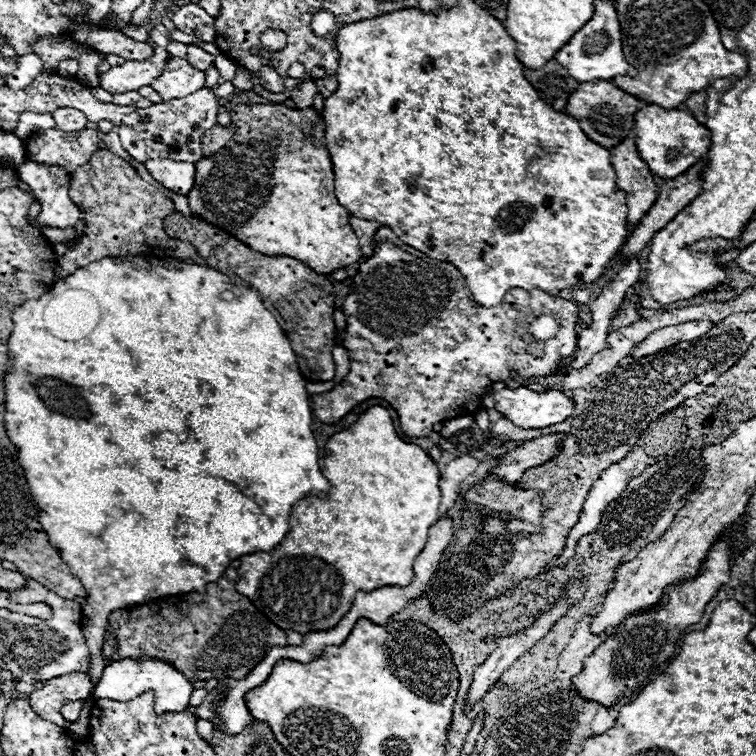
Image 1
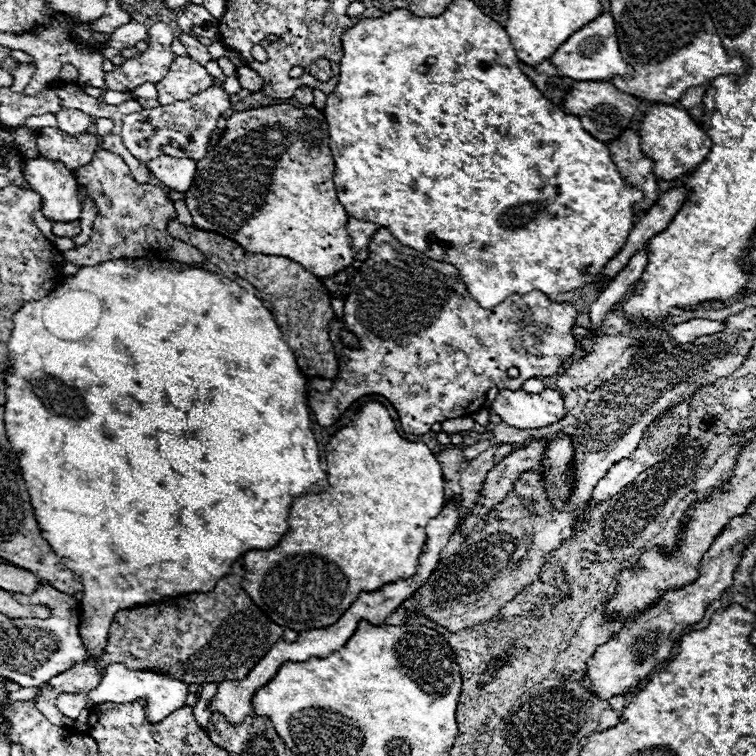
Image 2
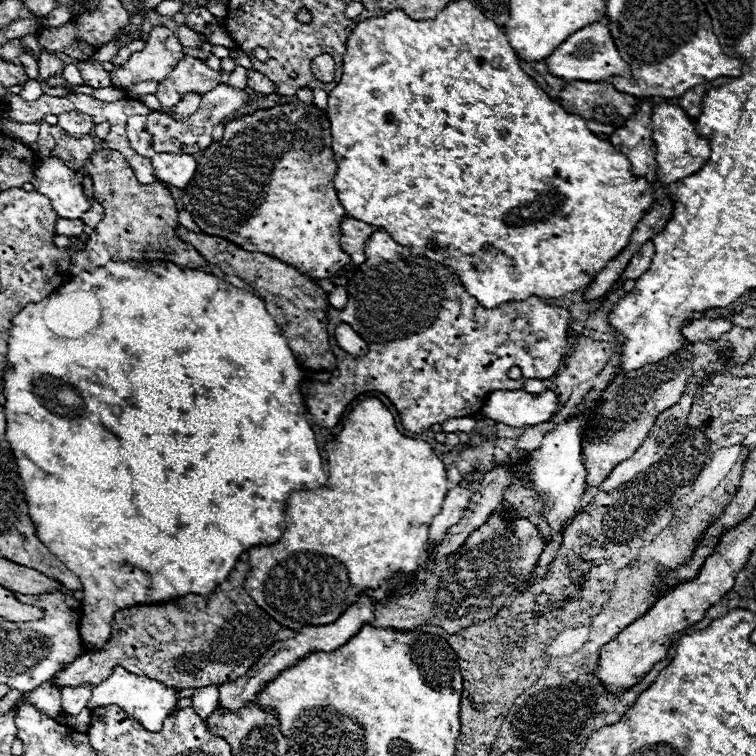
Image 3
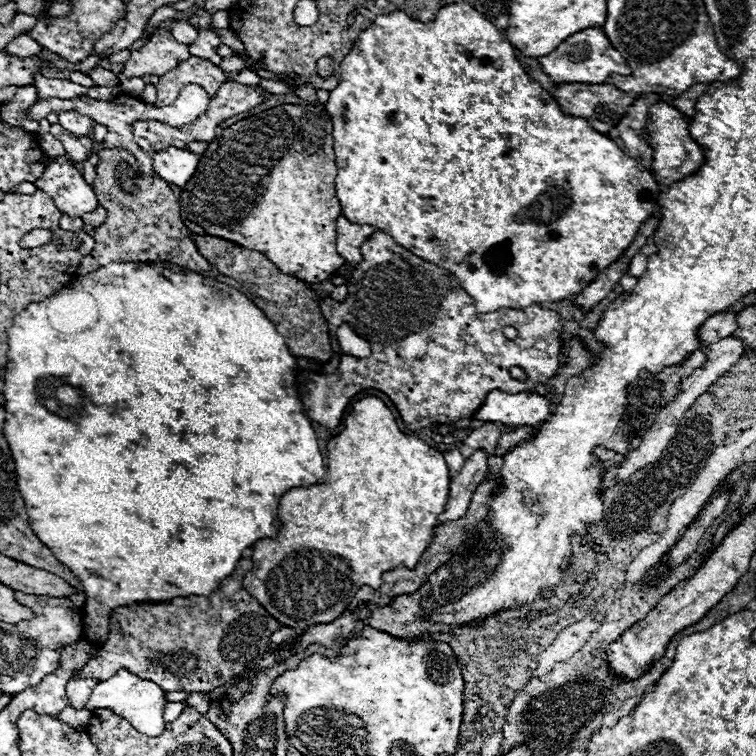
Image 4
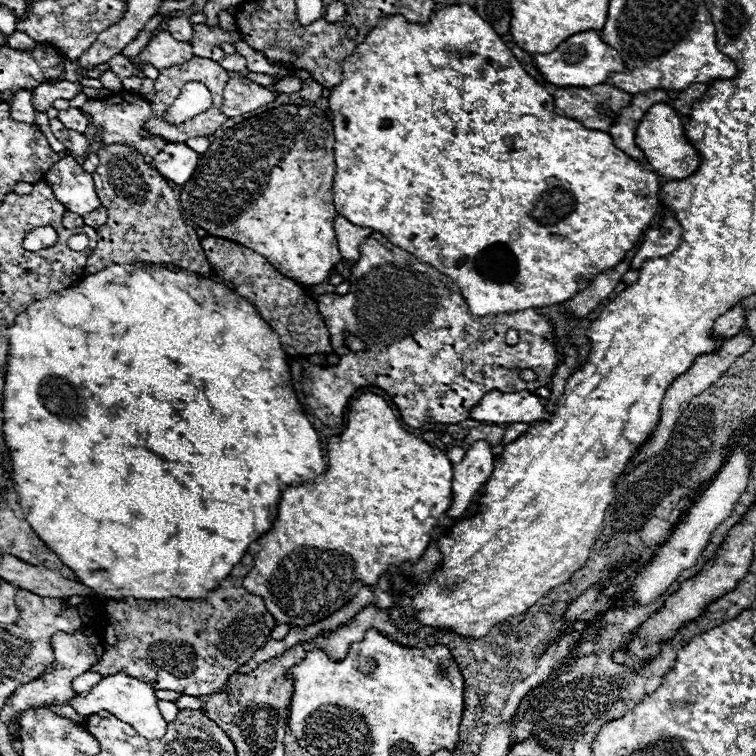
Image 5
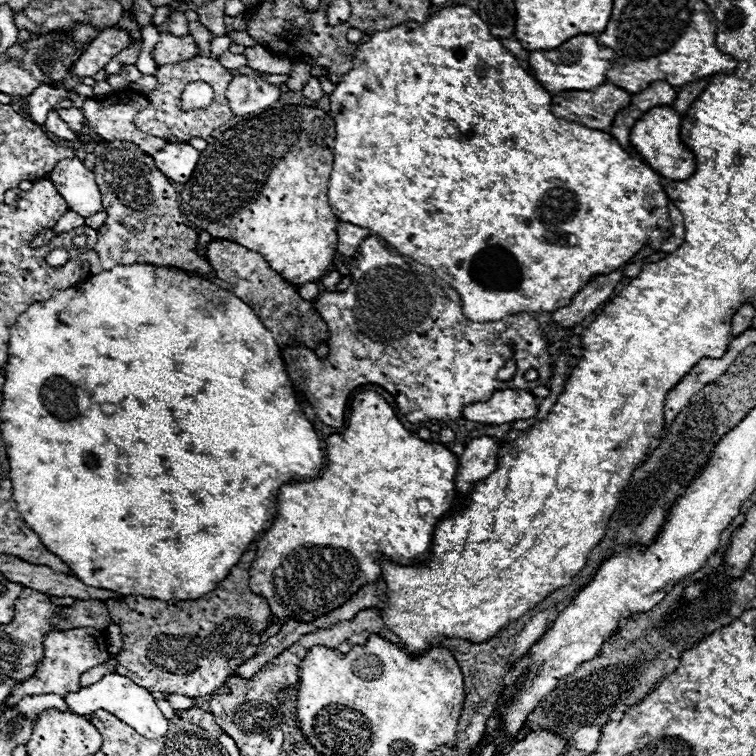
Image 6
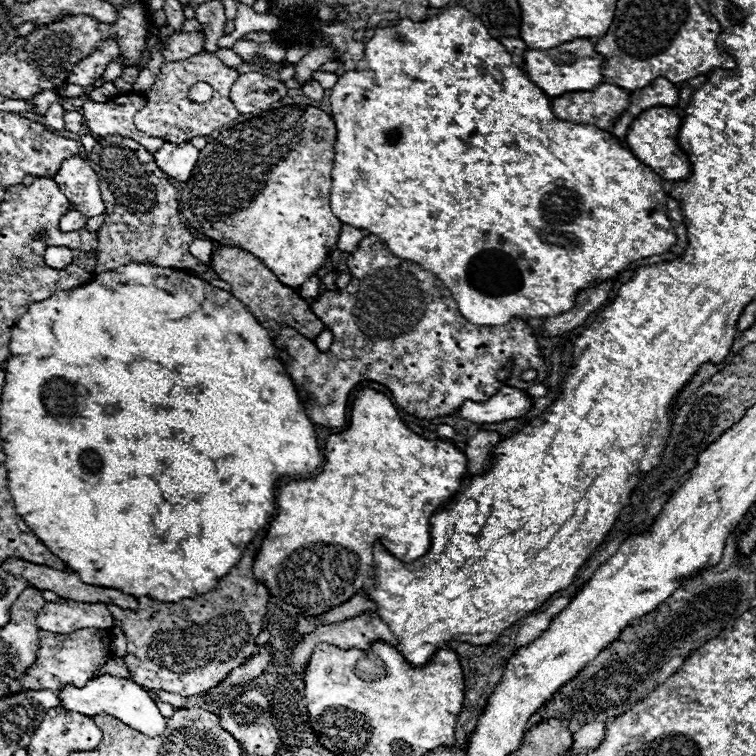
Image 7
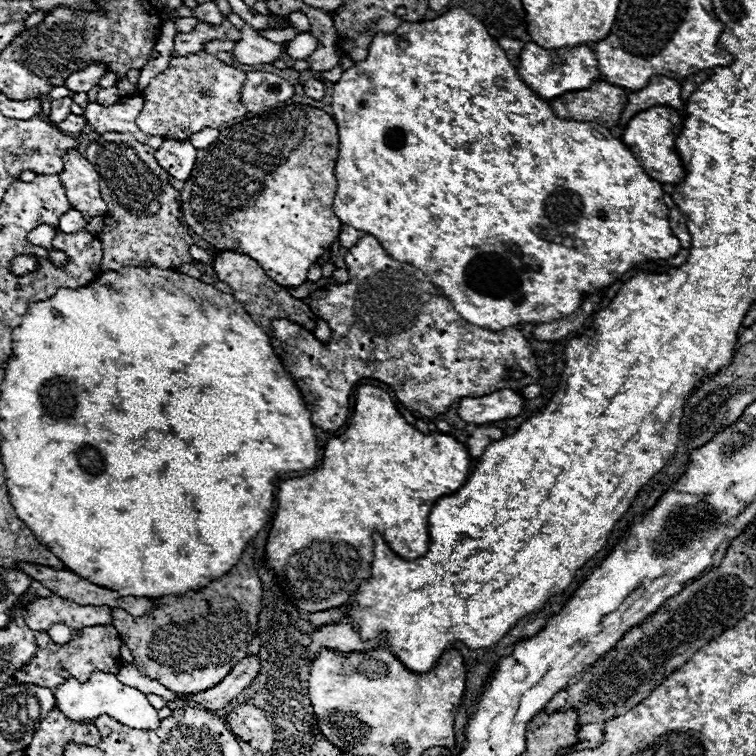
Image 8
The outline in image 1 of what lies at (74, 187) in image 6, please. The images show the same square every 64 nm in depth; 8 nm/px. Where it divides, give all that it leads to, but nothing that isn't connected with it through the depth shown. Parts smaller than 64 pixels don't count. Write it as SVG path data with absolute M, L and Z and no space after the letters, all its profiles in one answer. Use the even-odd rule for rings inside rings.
M30 160L18 166L18 176L26 182L40 202L40 214L34 220L36 228L76 228L82 222L80 208L70 200L70 176L60 168L48 168Z

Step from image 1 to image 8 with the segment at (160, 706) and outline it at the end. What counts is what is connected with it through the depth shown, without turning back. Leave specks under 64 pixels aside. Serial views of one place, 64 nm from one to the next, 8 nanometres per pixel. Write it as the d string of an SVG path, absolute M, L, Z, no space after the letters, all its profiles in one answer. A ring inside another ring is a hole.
M92 672L92 676L80 684L78 680L66 680L56 688L56 706L62 714L66 714L70 720L94 720L100 714L108 714L120 724L126 724L130 728L140 728L140 730L156 730L160 728L160 718L156 708L148 702L146 694L140 692L138 688L126 686L116 680L114 674L106 672Z

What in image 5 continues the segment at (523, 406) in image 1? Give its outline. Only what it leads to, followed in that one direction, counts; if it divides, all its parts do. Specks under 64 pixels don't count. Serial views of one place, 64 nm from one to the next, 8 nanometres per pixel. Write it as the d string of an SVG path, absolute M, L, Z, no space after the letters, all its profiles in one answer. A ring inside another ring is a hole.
M488 392L470 412L472 420L488 424L532 424L546 416L540 396L522 392Z

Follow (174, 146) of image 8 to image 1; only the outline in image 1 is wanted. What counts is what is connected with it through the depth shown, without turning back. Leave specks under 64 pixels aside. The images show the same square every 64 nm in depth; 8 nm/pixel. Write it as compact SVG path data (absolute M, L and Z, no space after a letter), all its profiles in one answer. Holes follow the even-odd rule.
M156 158L156 160L146 160L144 162L148 174L160 182L164 188L188 196L190 188L194 186L194 174L196 166L192 162L176 162L168 158Z

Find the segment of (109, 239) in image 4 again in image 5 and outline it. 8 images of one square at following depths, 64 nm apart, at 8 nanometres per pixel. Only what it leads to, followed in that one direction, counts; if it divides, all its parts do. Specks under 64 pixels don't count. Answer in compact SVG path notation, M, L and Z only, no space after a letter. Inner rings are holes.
M112 144L100 148L96 154L100 156L100 164L92 178L100 204L108 210L108 220L96 230L98 246L90 256L94 266L88 264L86 272L96 272L108 264L134 262L174 264L196 274L210 272L212 266L200 248L200 238L196 230L184 222L176 192L170 188L168 180L130 146Z

